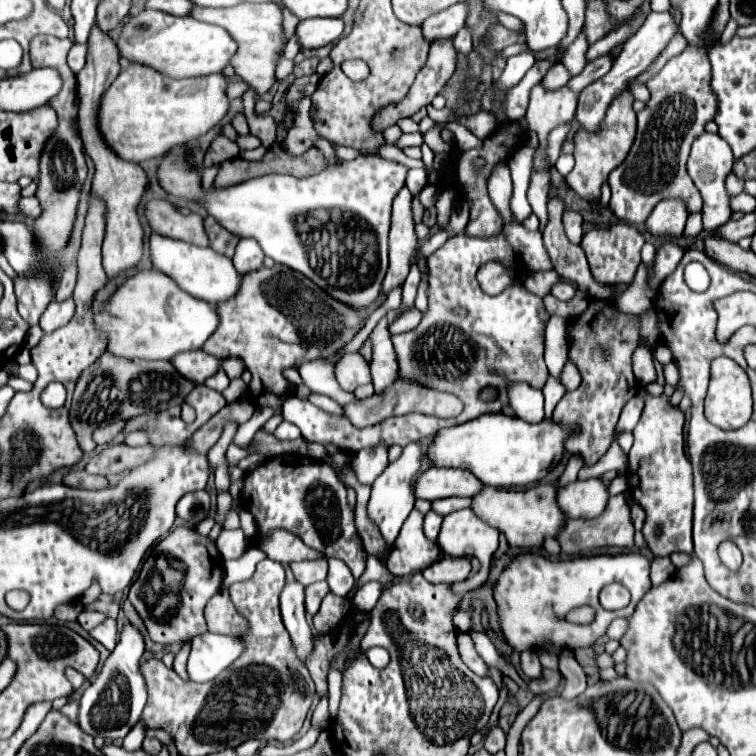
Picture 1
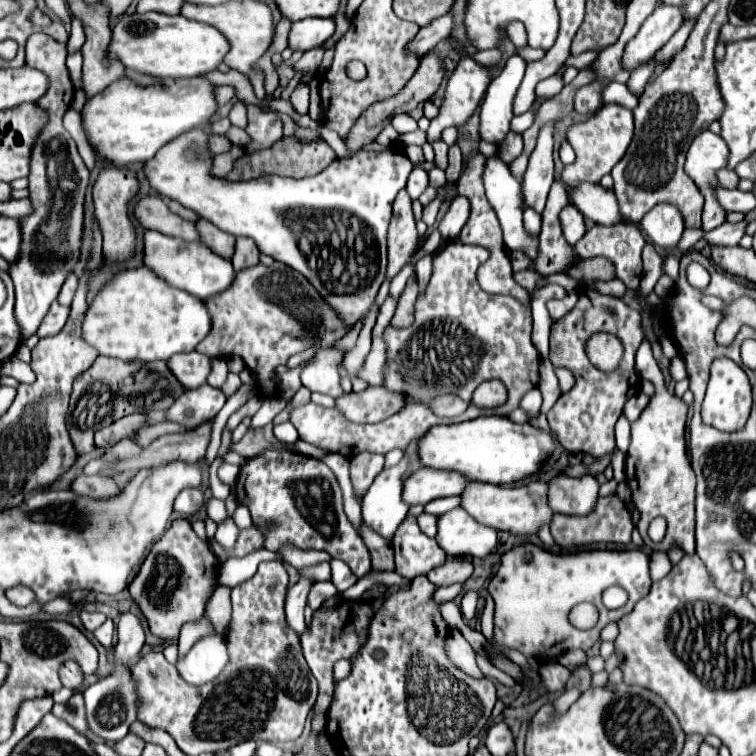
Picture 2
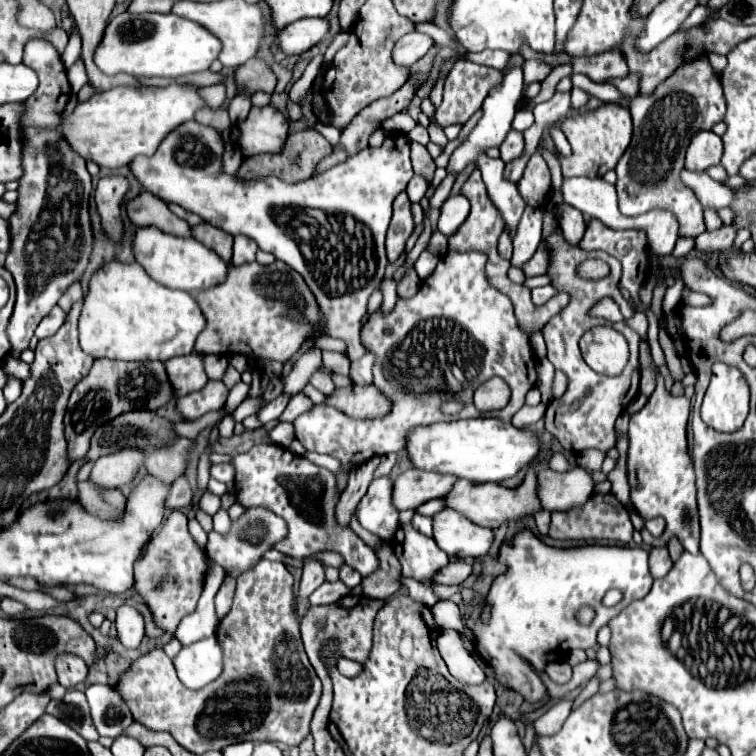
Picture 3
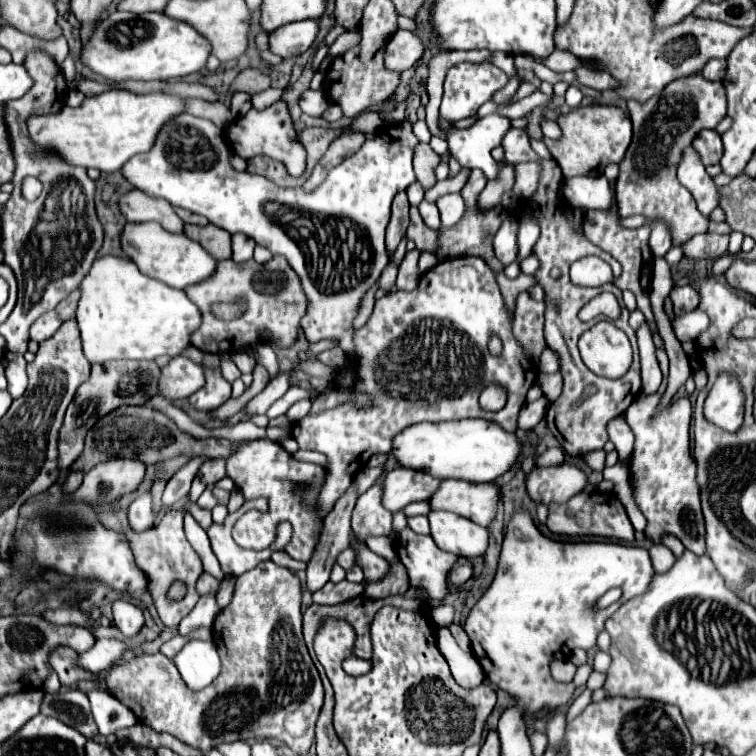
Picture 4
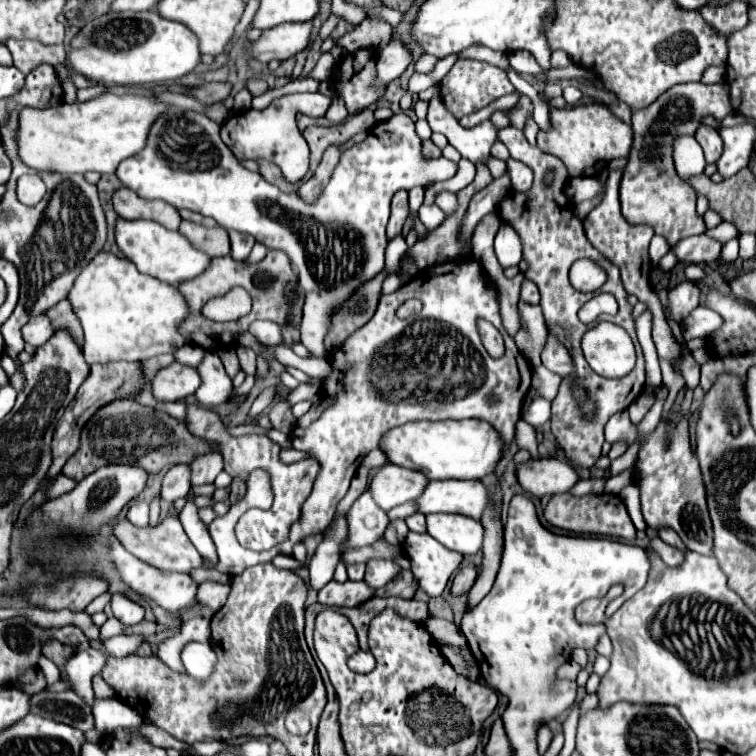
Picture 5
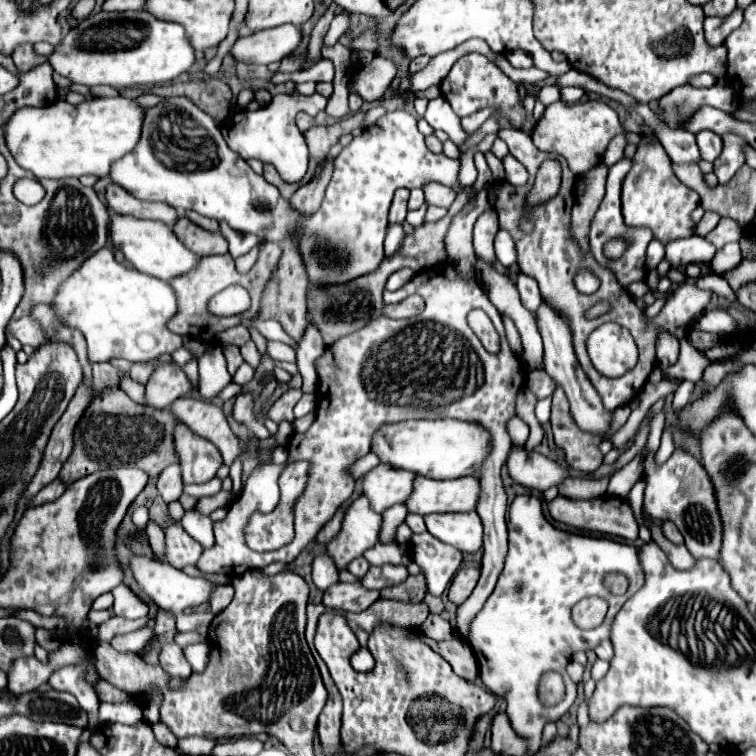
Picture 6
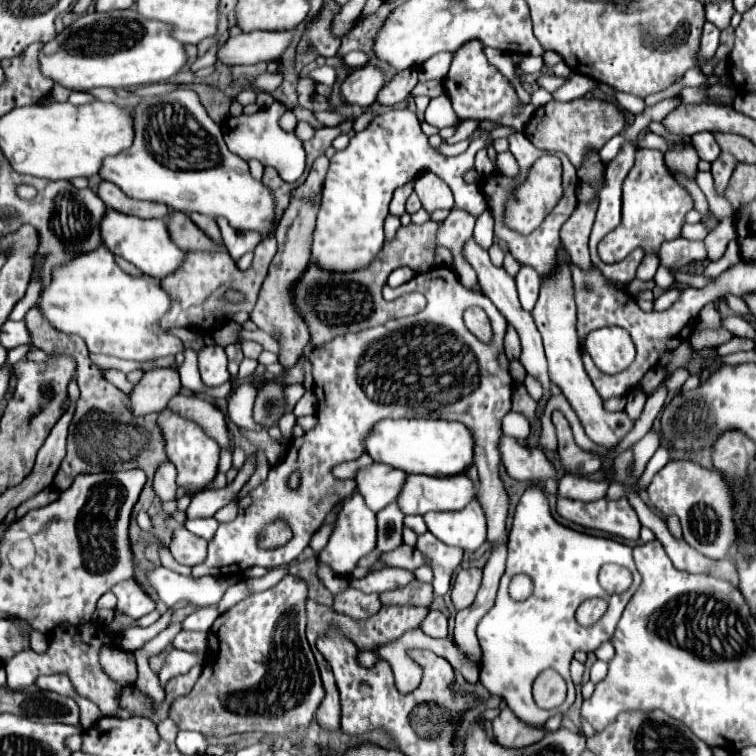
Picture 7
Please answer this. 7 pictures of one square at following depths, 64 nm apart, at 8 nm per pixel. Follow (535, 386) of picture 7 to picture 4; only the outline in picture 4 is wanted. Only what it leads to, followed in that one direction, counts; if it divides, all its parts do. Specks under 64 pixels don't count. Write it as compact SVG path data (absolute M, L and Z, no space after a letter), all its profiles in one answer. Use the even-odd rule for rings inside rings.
M560 372L554 374L537 374L536 383L542 386L542 392L548 400L554 400L562 392L562 375Z

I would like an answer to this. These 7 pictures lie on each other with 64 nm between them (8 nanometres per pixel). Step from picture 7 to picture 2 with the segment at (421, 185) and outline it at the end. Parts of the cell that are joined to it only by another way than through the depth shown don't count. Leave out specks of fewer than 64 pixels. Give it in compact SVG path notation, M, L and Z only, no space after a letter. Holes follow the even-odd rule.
M456 196L452 200L452 204L448 206L442 222L440 222L440 234L444 236L444 240L456 240L460 230L464 228L464 224L468 222L470 216L470 204L464 196Z

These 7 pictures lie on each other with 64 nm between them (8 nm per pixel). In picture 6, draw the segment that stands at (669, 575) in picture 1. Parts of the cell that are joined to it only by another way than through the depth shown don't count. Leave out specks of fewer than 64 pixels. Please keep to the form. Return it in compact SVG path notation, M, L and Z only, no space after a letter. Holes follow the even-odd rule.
M644 516L644 522L646 522L646 526L648 526L650 532L652 532L652 540L664 550L664 554L668 556L668 560L670 560L670 564L672 564L674 568L684 570L684 568L690 568L690 566L694 564L694 556L686 550L686 546L676 546L676 544L672 544L670 540L666 540L664 534L662 534L662 530L660 530L660 526L652 524L652 520L648 520L646 516Z

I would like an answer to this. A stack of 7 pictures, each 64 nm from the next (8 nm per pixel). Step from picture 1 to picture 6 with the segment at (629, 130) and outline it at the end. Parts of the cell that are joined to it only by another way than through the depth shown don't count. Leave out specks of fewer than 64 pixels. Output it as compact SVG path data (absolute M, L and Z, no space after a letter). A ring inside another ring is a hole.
M588 100L576 106L564 106L562 102L554 102L546 108L542 120L538 120L532 140L538 150L544 152L554 152L566 158L568 168L576 174L582 176L584 172L592 170L602 162L602 156L610 144L612 138L624 134L628 144L638 144L638 134L622 128L618 114L602 101Z

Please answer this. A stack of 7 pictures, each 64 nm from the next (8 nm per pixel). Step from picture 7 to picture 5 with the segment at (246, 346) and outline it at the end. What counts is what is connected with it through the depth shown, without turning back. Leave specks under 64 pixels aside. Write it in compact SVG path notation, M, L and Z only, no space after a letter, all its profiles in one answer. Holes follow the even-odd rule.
M240 346L240 348L238 348L238 360L240 360L240 368L242 368L246 374L254 374L254 372L256 372L256 354L254 354L252 348Z

